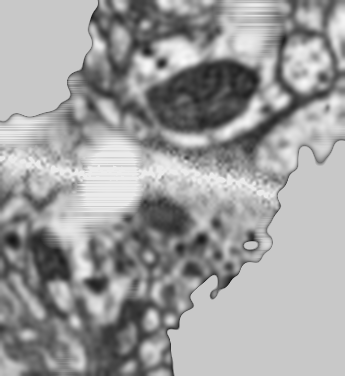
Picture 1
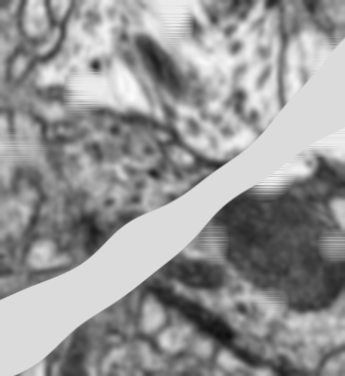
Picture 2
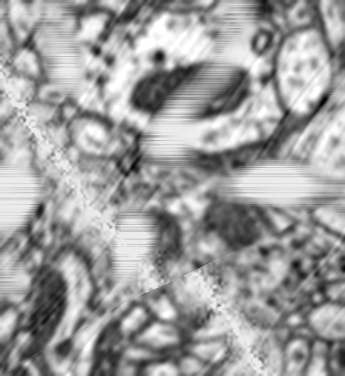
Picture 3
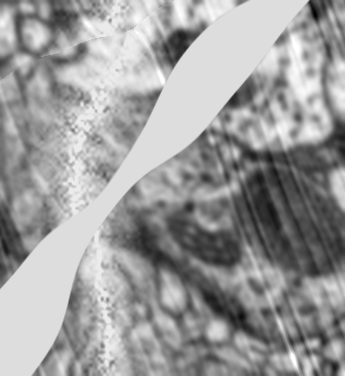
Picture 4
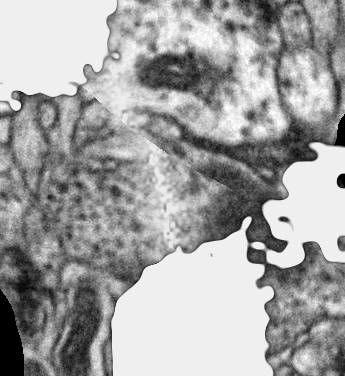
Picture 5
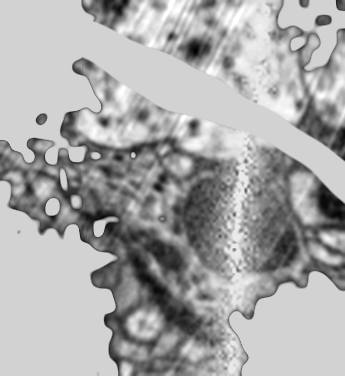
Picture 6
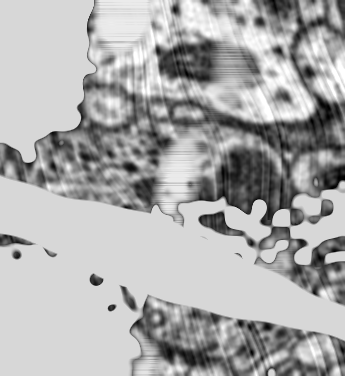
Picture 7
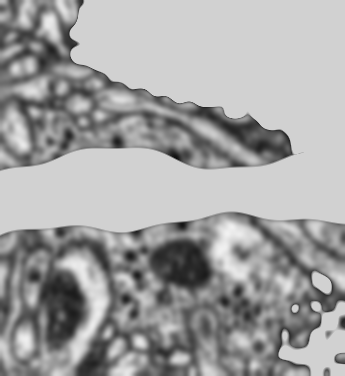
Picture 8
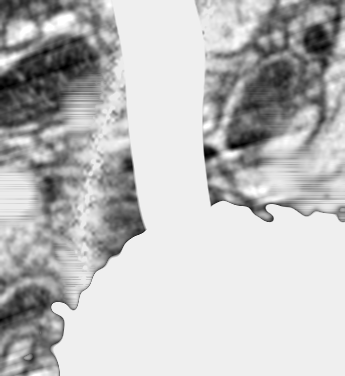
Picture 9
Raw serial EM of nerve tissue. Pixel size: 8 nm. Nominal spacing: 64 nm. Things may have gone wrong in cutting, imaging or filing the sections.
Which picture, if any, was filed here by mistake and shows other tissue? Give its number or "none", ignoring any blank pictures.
9

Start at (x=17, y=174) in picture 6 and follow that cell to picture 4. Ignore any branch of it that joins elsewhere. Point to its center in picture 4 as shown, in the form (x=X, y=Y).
(x=15, y=142)

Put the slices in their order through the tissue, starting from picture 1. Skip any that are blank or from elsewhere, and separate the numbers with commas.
1, 8, 3, 7, 5, 4, 2, 6

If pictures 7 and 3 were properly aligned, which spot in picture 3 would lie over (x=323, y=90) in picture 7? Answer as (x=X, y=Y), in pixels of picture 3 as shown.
(x=292, y=109)

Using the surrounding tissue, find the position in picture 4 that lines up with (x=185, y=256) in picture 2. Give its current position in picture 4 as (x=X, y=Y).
(x=200, y=229)

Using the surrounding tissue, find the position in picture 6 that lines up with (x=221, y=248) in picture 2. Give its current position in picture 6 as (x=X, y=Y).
(x=189, y=233)

